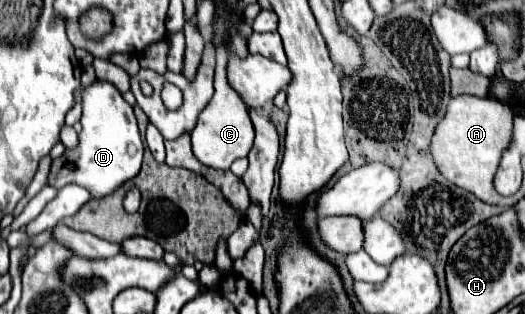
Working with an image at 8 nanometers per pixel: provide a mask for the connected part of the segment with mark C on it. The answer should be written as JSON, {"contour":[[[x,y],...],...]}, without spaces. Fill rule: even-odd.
{"contour":[[[224,46],[216,48],[216,74],[214,74],[214,96],[206,104],[206,108],[198,116],[198,124],[194,132],[190,134],[192,138],[192,150],[194,156],[210,168],[220,168],[228,170],[230,164],[238,158],[248,156],[252,142],[254,142],[254,128],[248,116],[248,108],[242,102],[242,98],[230,88],[228,78],[226,78],[226,64],[228,64],[228,50]]]}

